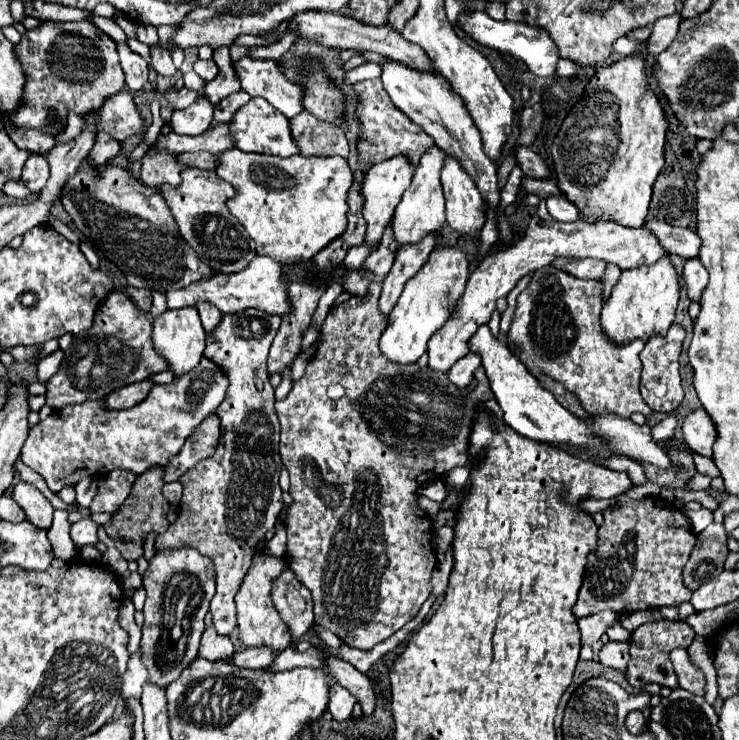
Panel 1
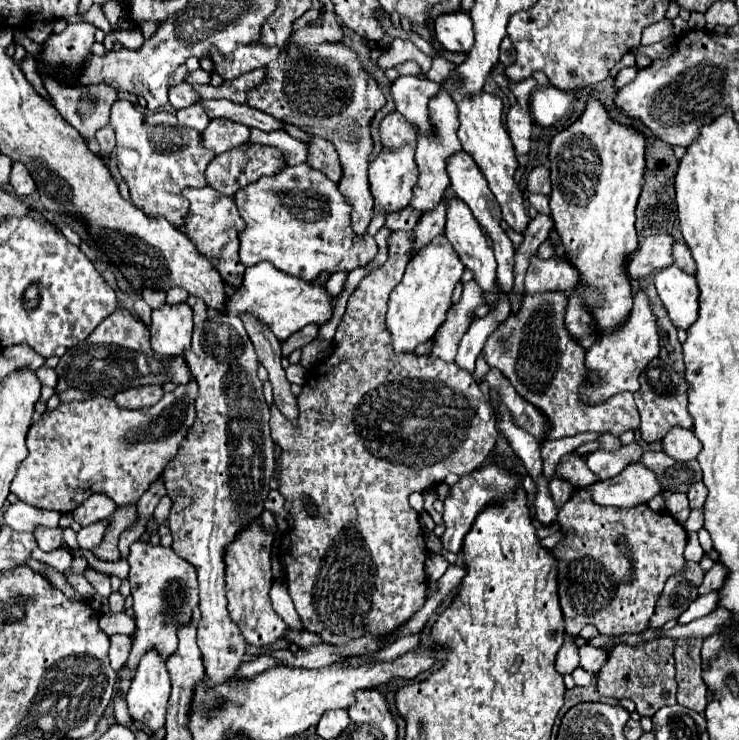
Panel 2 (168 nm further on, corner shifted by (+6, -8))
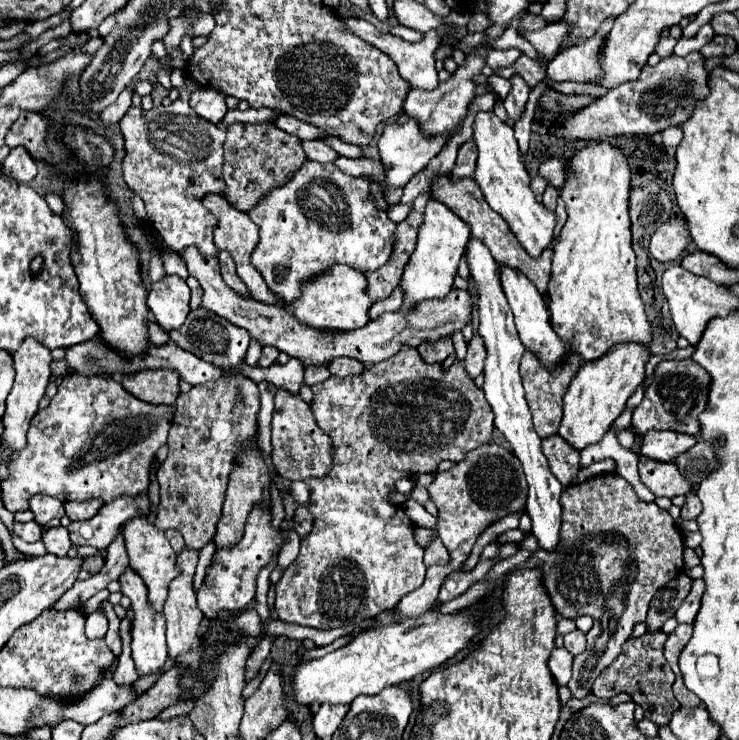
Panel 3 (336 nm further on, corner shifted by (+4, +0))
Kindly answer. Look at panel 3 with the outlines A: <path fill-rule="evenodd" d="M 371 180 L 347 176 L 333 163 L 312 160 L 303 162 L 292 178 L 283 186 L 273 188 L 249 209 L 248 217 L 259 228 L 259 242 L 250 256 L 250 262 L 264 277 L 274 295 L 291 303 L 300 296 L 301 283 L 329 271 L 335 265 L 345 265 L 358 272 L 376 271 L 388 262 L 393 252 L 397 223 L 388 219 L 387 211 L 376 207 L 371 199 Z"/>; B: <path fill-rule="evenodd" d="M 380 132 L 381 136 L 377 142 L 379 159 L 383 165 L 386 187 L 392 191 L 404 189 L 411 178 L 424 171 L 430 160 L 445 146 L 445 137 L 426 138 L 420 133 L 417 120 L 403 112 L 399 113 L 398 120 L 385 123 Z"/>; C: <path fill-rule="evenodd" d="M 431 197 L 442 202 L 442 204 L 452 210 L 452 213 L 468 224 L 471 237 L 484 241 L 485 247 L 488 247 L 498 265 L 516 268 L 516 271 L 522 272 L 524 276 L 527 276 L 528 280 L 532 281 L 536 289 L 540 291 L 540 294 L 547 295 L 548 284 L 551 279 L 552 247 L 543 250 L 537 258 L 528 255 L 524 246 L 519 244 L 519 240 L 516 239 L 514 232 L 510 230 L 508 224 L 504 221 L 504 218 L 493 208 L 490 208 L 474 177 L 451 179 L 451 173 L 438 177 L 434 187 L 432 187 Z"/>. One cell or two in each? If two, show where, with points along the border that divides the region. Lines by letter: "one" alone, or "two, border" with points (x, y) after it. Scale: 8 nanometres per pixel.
A: one
B: one
C: one

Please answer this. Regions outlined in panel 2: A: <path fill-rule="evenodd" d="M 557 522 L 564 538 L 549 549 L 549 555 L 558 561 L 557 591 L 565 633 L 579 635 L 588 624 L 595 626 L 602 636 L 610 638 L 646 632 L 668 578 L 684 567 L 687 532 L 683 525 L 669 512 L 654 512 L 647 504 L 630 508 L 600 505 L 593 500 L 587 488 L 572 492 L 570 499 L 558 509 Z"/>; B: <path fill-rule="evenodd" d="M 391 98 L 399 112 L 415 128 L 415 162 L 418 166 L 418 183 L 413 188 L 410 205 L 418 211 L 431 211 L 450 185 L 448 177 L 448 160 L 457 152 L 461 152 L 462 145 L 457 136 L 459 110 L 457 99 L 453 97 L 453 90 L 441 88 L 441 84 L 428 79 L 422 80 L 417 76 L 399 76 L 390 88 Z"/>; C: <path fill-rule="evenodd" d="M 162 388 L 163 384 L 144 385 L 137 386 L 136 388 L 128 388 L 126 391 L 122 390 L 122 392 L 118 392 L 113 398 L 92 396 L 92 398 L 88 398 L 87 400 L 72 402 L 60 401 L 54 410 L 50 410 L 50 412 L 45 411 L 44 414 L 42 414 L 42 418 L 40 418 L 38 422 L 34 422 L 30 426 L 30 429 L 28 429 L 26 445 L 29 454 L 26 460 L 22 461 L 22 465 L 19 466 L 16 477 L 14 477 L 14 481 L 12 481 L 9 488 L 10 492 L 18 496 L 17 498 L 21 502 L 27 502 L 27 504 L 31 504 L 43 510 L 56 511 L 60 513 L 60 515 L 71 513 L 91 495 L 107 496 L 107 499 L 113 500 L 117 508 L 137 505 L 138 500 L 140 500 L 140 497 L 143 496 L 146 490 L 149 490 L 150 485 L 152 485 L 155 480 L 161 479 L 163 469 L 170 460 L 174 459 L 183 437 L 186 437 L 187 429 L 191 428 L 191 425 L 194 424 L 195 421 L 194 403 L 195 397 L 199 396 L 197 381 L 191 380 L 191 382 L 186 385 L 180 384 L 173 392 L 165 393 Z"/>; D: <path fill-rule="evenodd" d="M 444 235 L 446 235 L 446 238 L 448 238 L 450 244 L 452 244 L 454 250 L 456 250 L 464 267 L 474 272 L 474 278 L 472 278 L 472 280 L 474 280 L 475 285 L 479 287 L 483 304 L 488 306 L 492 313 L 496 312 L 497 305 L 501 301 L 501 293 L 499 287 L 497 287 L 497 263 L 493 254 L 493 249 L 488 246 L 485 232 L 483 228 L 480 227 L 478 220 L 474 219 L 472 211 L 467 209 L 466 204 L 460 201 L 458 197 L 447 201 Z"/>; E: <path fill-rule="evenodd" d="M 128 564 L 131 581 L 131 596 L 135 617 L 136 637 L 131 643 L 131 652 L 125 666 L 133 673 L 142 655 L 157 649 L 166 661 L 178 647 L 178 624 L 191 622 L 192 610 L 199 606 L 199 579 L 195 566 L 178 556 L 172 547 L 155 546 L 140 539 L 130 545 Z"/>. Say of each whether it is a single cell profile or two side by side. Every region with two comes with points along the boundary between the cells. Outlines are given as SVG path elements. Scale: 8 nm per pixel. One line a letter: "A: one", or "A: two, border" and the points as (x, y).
A: one
B: two, border (441, 88), (429, 99), (426, 105), (430, 132), (426, 134), (419, 130), (416, 131)
C: two, border (164, 392), (152, 405), (137, 409), (122, 407), (113, 398)
D: one
E: one

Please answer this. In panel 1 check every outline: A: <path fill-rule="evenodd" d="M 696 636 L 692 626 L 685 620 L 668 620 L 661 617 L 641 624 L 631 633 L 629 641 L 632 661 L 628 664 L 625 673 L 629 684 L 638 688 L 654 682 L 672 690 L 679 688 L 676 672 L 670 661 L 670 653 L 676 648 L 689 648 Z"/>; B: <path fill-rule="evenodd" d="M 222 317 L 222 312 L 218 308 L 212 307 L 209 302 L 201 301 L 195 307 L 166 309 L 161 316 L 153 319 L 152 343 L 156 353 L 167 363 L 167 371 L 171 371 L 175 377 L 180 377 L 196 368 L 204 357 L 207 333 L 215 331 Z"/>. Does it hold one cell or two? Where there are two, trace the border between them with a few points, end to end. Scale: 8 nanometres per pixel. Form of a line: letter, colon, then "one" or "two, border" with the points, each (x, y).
A: one
B: two, border (195, 307), (201, 326), (206, 333)

